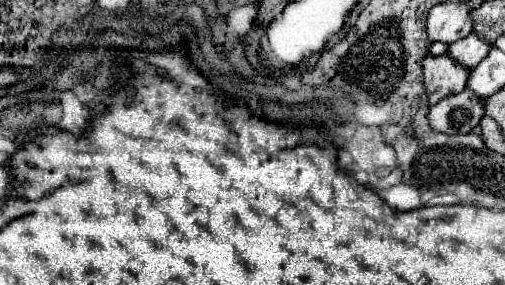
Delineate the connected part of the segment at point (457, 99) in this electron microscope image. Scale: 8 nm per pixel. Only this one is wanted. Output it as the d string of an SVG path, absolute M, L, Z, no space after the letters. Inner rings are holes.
M463 89L461 93L447 95L443 101L433 105L427 113L431 129L447 135L457 133L471 133L481 117L485 115L481 97L475 97L475 93L469 93Z

